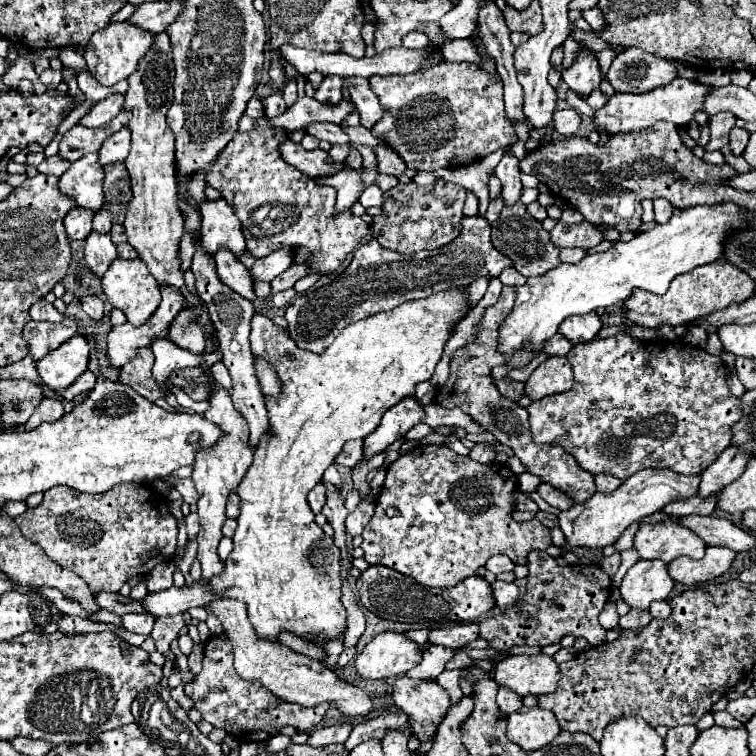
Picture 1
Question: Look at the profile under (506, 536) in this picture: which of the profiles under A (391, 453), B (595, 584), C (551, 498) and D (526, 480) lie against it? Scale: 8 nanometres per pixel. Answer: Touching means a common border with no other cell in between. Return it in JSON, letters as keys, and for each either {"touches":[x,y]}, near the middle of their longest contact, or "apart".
{"A":{"touches":[393,461]},"B":{"touches":[531,551]},"C":"apart","D":{"touches":[515,483]}}

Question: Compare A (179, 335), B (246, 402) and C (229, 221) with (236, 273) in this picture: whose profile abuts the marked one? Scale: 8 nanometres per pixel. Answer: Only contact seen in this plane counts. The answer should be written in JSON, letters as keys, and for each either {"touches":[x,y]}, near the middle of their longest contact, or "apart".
{"A":"apart","B":{"touches":[227,285]},"C":{"touches":[227,250]}}

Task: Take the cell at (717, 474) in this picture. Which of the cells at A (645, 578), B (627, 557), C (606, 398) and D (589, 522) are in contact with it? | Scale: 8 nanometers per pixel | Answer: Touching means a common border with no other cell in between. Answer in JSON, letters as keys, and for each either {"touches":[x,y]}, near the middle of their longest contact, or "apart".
{"A":"apart","B":"apart","C":{"touches":[714,460]},"D":{"touches":[698,484]}}

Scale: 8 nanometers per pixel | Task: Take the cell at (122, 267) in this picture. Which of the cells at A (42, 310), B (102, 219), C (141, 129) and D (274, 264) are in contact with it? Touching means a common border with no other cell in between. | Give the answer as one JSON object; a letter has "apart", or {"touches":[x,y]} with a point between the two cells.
{"A":"apart","B":"apart","C":{"touches":[148,270]},"D":"apart"}

